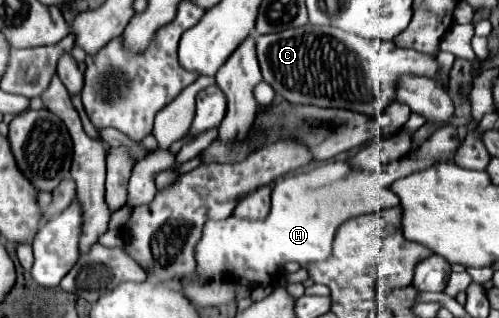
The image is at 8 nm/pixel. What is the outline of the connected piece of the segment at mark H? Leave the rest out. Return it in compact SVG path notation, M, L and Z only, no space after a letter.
M443 125L425 141L419 151L399 161L383 165L375 173L351 169L345 161L333 161L319 165L311 171L289 175L275 181L271 193L271 213L263 221L247 221L229 217L225 221L207 221L203 237L197 245L197 275L205 281L213 281L223 271L231 273L241 285L269 285L283 263L295 261L299 265L321 261L331 255L331 243L337 227L357 215L377 213L381 209L397 207L399 197L391 193L389 185L399 177L413 171L421 171L439 161L451 161L459 147L459 137L453 125Z

